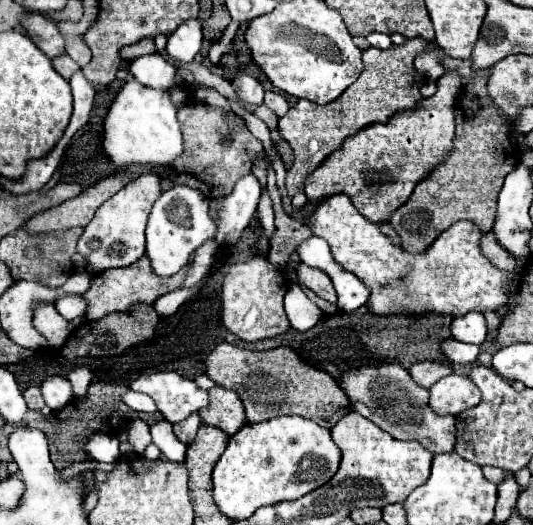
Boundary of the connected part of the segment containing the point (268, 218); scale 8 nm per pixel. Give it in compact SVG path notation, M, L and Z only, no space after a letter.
M268 188L262 190L262 198L258 204L258 218L260 218L260 224L262 224L266 238L270 240L274 234L274 210L272 210L272 200L268 194Z

